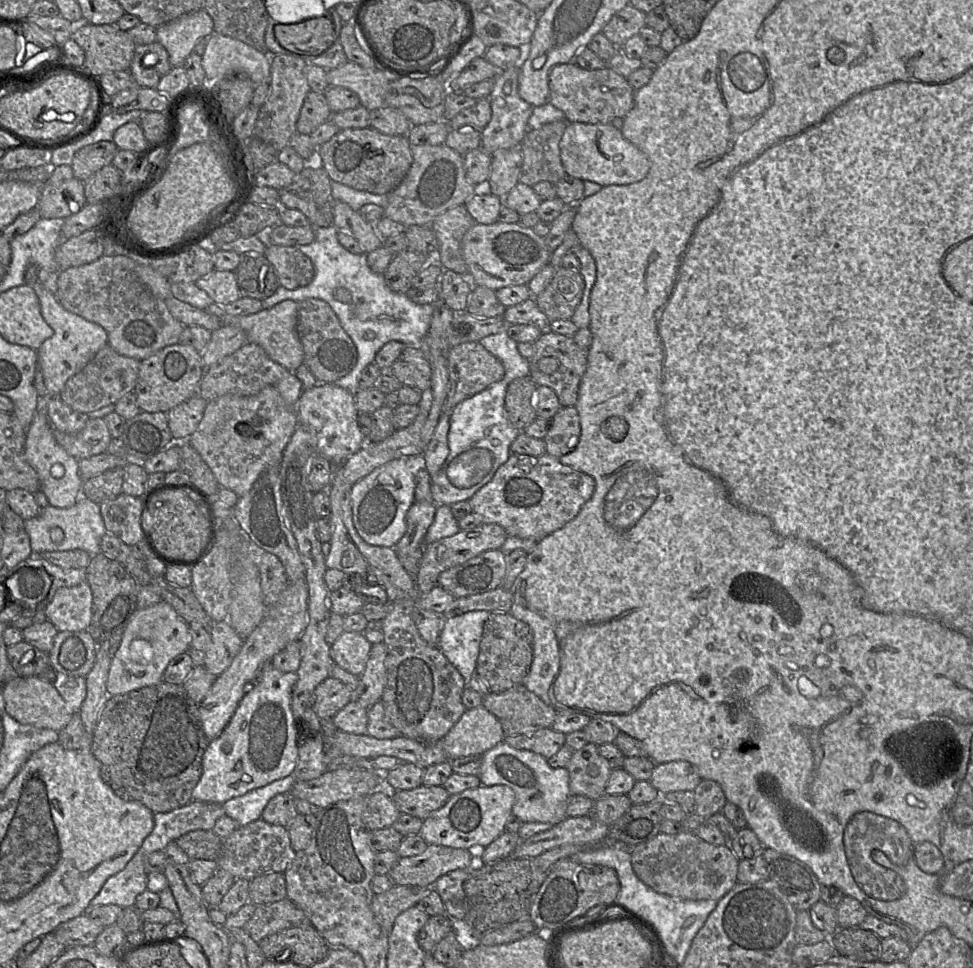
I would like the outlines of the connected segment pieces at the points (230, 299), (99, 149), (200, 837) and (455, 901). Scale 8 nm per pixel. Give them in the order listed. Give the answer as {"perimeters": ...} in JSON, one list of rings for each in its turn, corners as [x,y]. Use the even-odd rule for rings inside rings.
{"perimeters":[[[[212,271],[200,278],[195,285],[204,290],[215,304],[221,306],[233,303],[241,298],[235,272]]],[[[100,141],[85,146],[74,155],[71,168],[74,176],[85,181],[102,167],[112,164],[119,148],[113,141]]],[[[194,830],[175,840],[191,860],[215,860],[222,853],[223,838],[212,830]]],[[[454,870],[441,876],[432,886],[445,907],[445,914],[450,919],[464,920],[468,912],[468,900],[463,890],[463,883],[469,877],[469,870]]]]}

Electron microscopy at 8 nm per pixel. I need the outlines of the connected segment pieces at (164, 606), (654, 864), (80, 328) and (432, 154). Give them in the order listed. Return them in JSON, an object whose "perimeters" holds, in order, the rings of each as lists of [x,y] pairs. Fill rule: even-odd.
{"perimeters":[[[[165,600],[137,609],[124,630],[119,648],[112,657],[106,689],[110,696],[127,693],[160,683],[172,659],[191,647],[188,624]]],[[[660,832],[654,838],[632,847],[630,854],[633,871],[644,884],[676,899],[719,901],[738,883],[740,860],[729,844],[710,844],[693,832]]],[[[41,268],[38,282],[30,286],[39,298],[44,320],[54,330],[53,336],[47,338],[37,349],[38,366],[47,393],[50,396],[59,396],[68,379],[88,364],[95,354],[107,344],[108,340],[106,331],[100,325],[66,310],[57,301],[55,295],[44,286],[50,273],[52,272]]],[[[411,145],[412,164],[402,182],[388,194],[384,217],[408,227],[425,226],[441,213],[463,205],[475,194],[474,185],[467,177],[463,156],[446,146]]]]}

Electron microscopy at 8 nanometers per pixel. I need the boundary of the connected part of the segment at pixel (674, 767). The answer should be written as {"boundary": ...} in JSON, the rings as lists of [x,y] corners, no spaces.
{"boundary":[[[685,760],[655,765],[648,780],[661,795],[671,791],[693,791],[700,781],[693,765]]]}

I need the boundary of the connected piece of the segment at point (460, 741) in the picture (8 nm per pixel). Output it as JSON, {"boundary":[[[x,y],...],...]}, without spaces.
{"boundary":[[[483,706],[466,709],[458,722],[440,740],[449,758],[483,755],[505,739],[500,721]]]}

